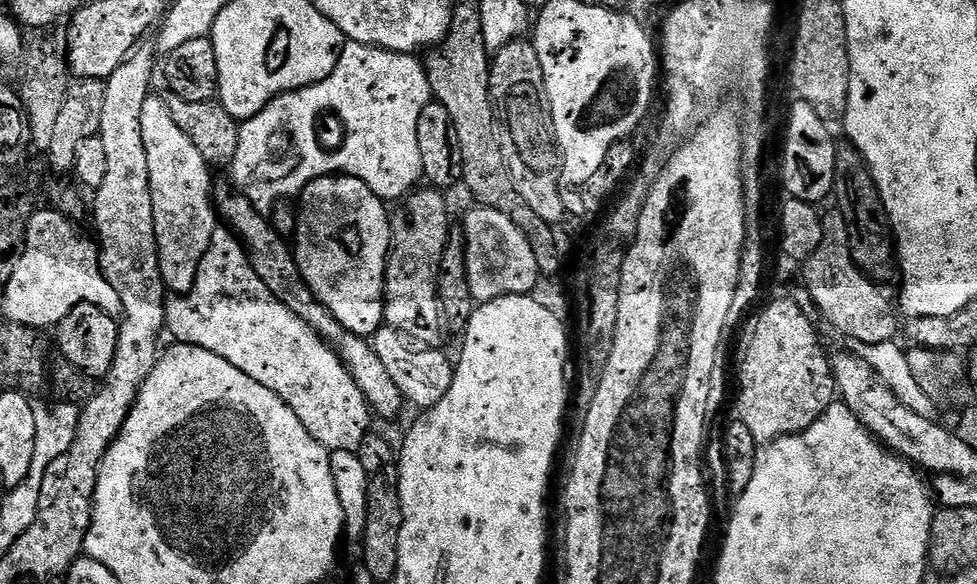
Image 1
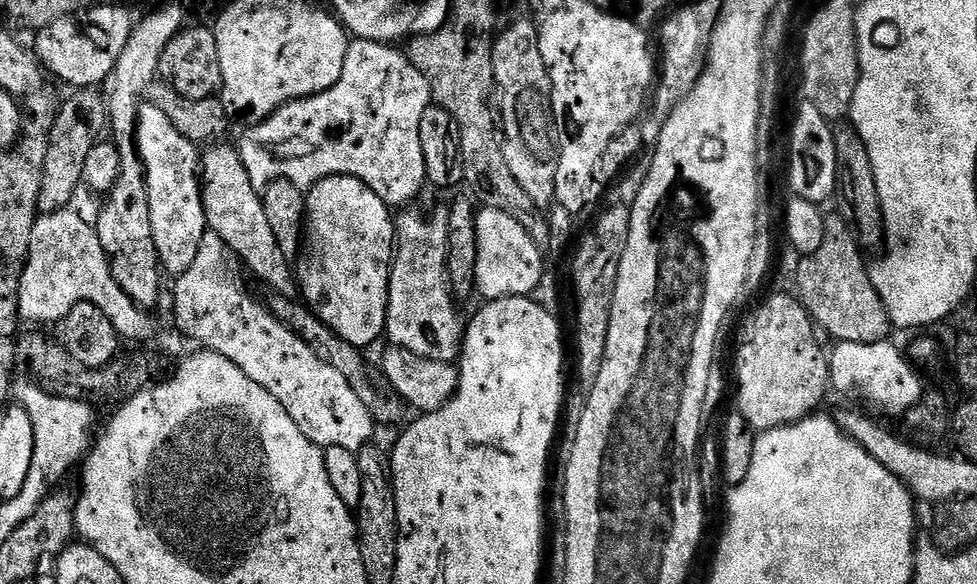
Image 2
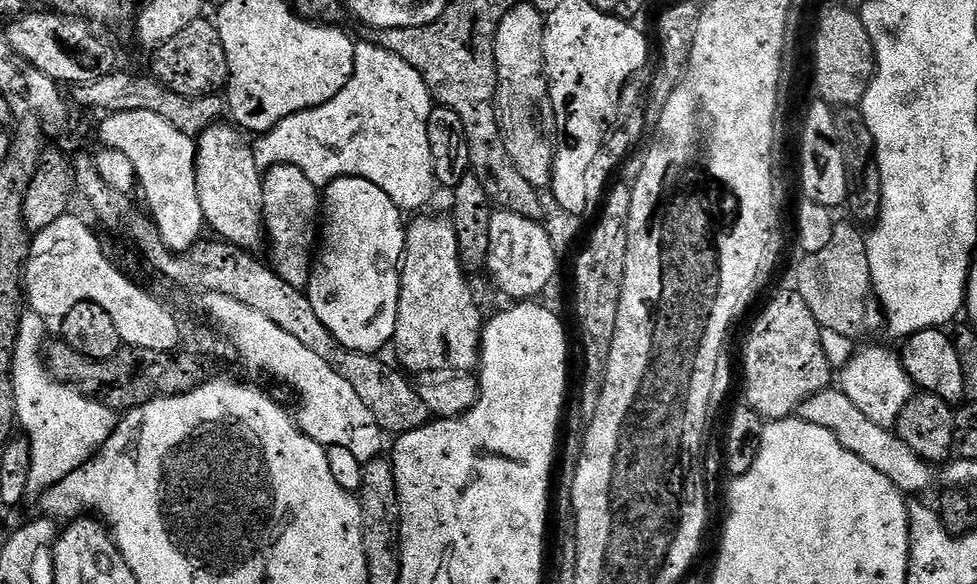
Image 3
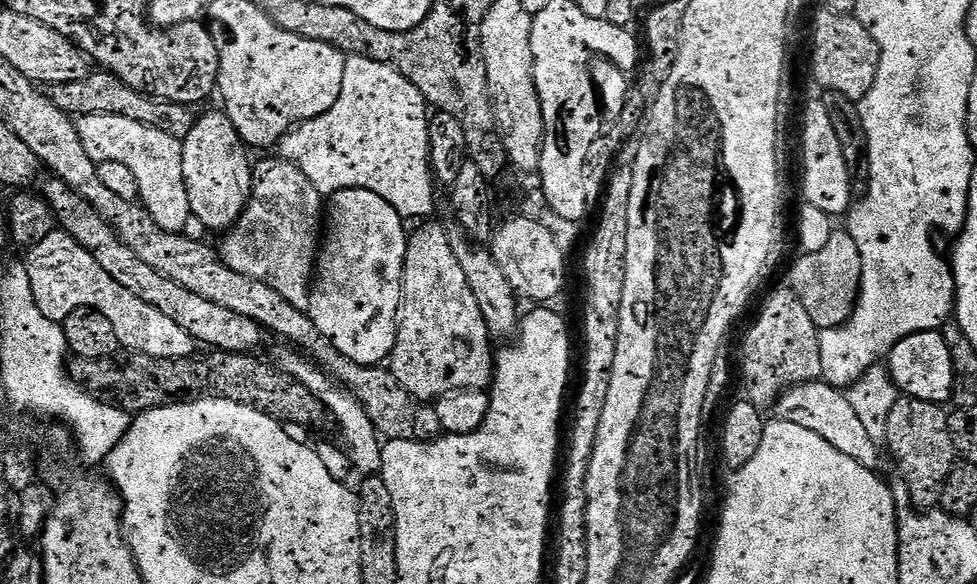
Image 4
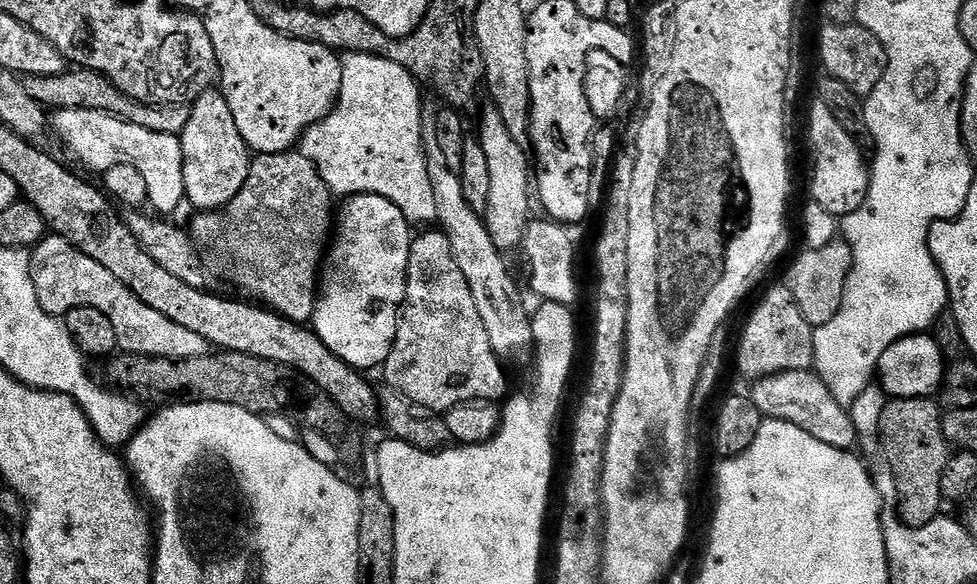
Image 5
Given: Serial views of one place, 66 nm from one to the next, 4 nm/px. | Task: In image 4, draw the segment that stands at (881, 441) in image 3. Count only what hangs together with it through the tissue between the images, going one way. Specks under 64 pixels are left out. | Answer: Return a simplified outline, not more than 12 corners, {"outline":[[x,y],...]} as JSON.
{"outline":[[823,380],[798,384],[777,419],[812,430],[866,470],[881,449],[847,395]]}

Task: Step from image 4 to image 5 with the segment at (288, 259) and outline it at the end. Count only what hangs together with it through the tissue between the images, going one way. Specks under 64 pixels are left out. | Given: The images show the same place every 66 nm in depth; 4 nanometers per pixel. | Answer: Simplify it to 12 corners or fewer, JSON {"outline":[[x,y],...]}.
{"outline":[[299,150],[257,155],[190,235],[290,320],[316,309],[334,193]]}

